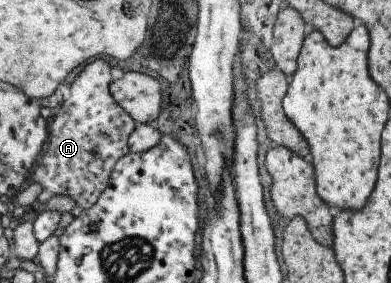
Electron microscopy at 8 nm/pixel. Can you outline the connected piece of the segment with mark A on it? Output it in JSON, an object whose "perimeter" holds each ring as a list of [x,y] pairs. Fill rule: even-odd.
{"perimeter":[[[105,60],[85,64],[71,85],[63,89],[63,102],[48,121],[47,144],[26,183],[43,182],[48,201],[51,196],[69,196],[81,210],[91,208],[105,190],[115,162],[128,154],[127,138],[135,124],[109,94],[109,69]]]}

